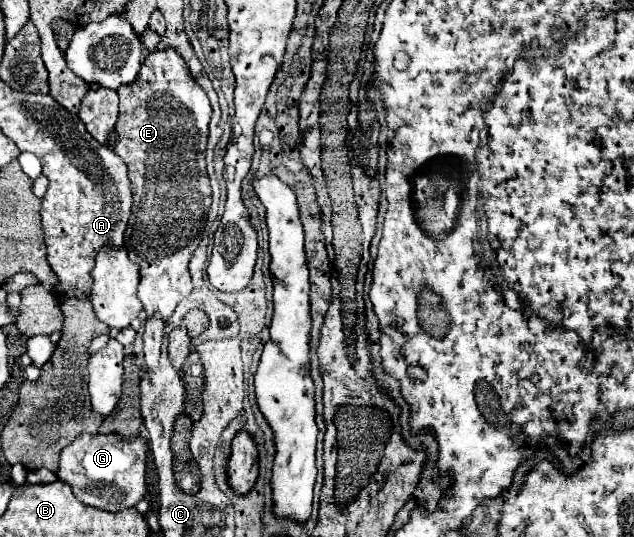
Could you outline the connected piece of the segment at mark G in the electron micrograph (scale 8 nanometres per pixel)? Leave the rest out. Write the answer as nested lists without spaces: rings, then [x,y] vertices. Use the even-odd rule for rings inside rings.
[[[83,434],[63,448],[57,478],[71,486],[79,502],[107,512],[121,512],[135,506],[147,492],[145,464],[147,442],[141,436],[123,440],[117,434]]]

